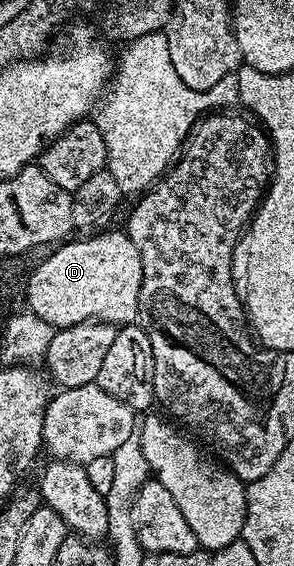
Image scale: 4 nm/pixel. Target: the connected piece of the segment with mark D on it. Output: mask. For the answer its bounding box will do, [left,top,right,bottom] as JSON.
[25,230,142,330]

